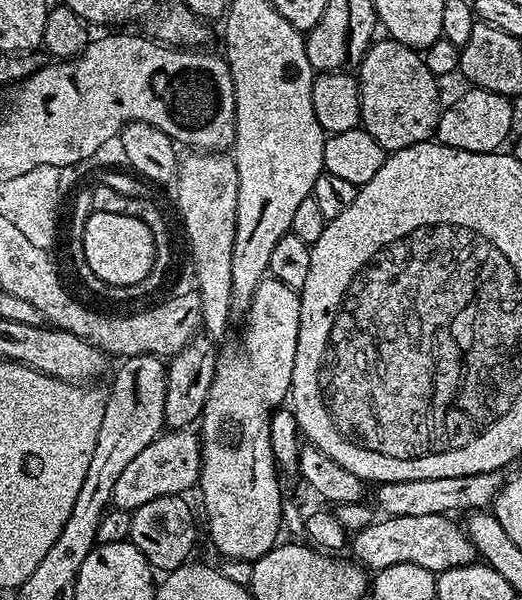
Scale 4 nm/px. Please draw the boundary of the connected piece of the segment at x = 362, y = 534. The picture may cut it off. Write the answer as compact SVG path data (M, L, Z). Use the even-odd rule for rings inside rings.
M445 514L396 518L383 516L356 533L349 550L371 572L389 568L389 564L421 564L421 568L429 568L438 576L446 570L472 565L477 558L475 545L469 540L466 529L460 523L458 526L453 519Z

